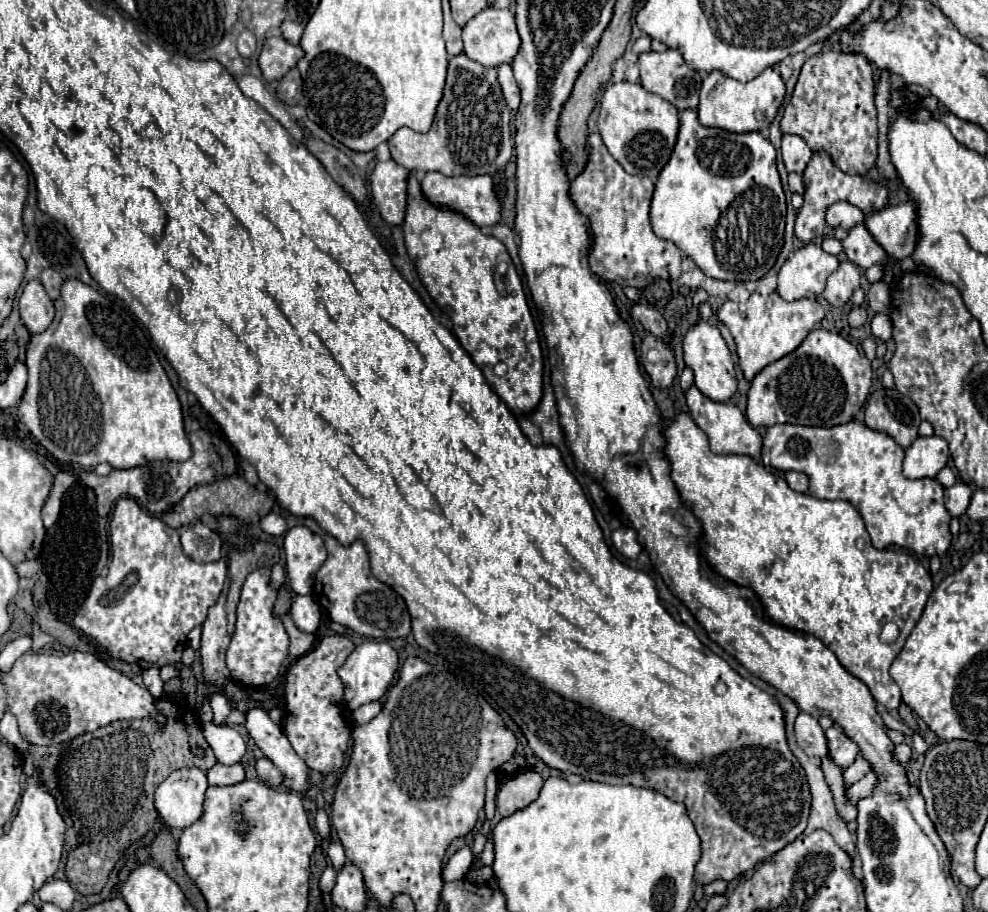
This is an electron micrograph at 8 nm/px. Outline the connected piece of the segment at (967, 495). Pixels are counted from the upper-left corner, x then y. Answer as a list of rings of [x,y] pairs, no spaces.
[[[956,482],[954,486],[946,488],[946,510],[958,518],[966,512],[970,498],[972,498],[972,488],[964,482]]]

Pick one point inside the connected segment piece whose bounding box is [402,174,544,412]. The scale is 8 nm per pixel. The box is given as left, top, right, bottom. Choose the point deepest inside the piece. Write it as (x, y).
(456, 262)

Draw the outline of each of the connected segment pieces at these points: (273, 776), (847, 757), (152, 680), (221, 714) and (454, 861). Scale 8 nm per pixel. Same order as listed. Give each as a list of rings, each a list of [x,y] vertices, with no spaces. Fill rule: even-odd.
[[[258,758],[256,760],[256,772],[270,786],[280,786],[282,784],[282,774],[276,770],[276,766],[268,758]]]
[[[832,726],[826,730],[826,742],[828,742],[830,760],[842,770],[848,768],[856,760],[858,746],[850,738],[846,738],[838,726]]]
[[[148,668],[142,672],[142,680],[144,680],[144,686],[150,690],[152,696],[160,698],[162,696],[162,678],[160,678],[160,668]]]
[[[214,694],[210,697],[210,706],[214,714],[212,722],[216,726],[224,724],[224,720],[226,720],[231,711],[226,696],[224,694]]]
[[[464,846],[462,850],[458,850],[446,864],[446,868],[443,869],[443,879],[445,882],[456,881],[464,878],[468,868],[472,864],[472,854],[470,854],[470,848]]]

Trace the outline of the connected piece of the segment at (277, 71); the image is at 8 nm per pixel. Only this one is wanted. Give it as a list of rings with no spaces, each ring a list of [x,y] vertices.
[[[274,36],[264,42],[258,66],[262,70],[262,76],[268,82],[274,82],[280,80],[290,68],[294,68],[302,56],[304,50],[300,46],[286,42],[282,36]]]

